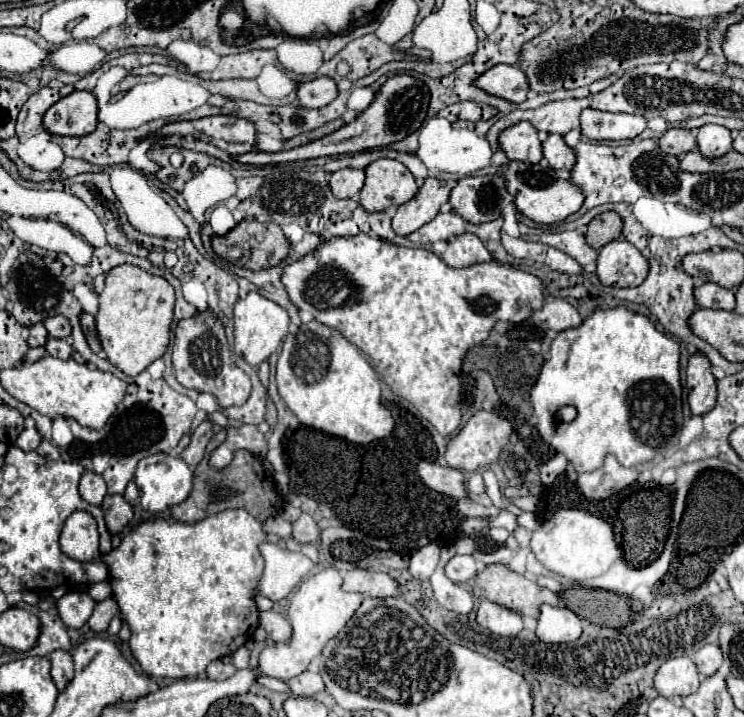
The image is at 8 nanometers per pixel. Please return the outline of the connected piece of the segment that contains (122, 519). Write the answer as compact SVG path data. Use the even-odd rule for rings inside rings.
M118 494L106 496L104 498L104 518L106 518L106 528L110 530L112 536L120 534L122 528L132 520L132 506Z

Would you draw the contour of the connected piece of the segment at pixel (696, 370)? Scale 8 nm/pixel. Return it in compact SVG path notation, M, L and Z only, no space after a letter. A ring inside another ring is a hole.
M694 354L688 362L688 368L686 368L686 384L690 388L688 392L688 404L690 404L690 412L694 416L704 416L706 412L710 412L716 404L716 380L710 372L710 360L704 356L704 354Z

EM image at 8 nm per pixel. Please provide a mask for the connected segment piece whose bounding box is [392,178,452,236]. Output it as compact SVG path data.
M426 178L424 184L420 186L418 194L412 200L408 200L406 204L402 204L396 212L396 216L392 218L394 232L400 236L408 236L414 230L422 228L424 224L428 224L438 214L440 206L444 202L448 202L450 190L452 190L452 186L444 180Z

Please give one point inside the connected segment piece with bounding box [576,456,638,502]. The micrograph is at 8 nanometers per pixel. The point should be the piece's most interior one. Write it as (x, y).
(597, 485)

